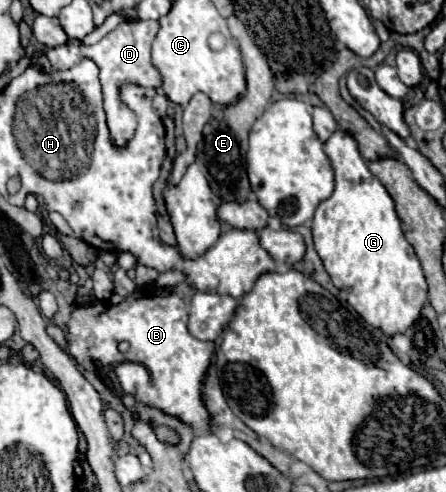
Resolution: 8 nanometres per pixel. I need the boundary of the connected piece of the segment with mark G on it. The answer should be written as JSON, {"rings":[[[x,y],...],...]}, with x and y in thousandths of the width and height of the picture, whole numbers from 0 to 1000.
{"rings":[[[751,264],[742,280],[724,293],[724,305],[738,317],[751,346],[751,386],[706,427],[702,459],[697,459],[706,508],[720,520],[724,541],[738,553],[747,577],[778,598],[778,614],[832,663],[854,667],[872,683],[890,675],[908,675],[939,646],[944,626],[957,614],[957,573],[948,565],[944,533],[899,467],[899,447],[886,431],[886,411],[863,386],[863,378],[850,370],[850,362],[841,362],[827,350],[823,329],[814,325],[800,289],[783,268]]]}

